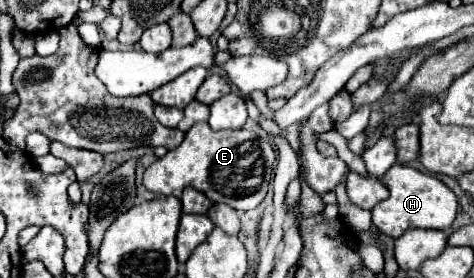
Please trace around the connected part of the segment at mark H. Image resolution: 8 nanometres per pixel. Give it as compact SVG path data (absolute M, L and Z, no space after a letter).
M395 163L383 177L383 183L389 189L389 197L381 203L377 203L371 211L373 215L373 225L397 239L403 235L405 229L411 227L421 227L421 229L437 229L437 231L447 231L453 225L455 213L457 213L457 197L455 193L441 183L437 177L429 175L429 173L421 173L409 165L399 165Z

